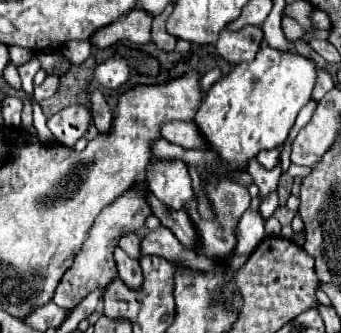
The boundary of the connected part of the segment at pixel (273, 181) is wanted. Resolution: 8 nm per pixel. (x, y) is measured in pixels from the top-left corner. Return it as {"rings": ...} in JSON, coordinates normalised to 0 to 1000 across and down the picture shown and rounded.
{"rings":[[[742,474],[724,498],[724,517],[742,529],[742,547],[760,559],[765,589],[777,589],[777,583],[789,583],[812,565],[812,547],[818,547],[818,529],[824,529],[824,498],[801,505],[801,511],[777,511]]]}

